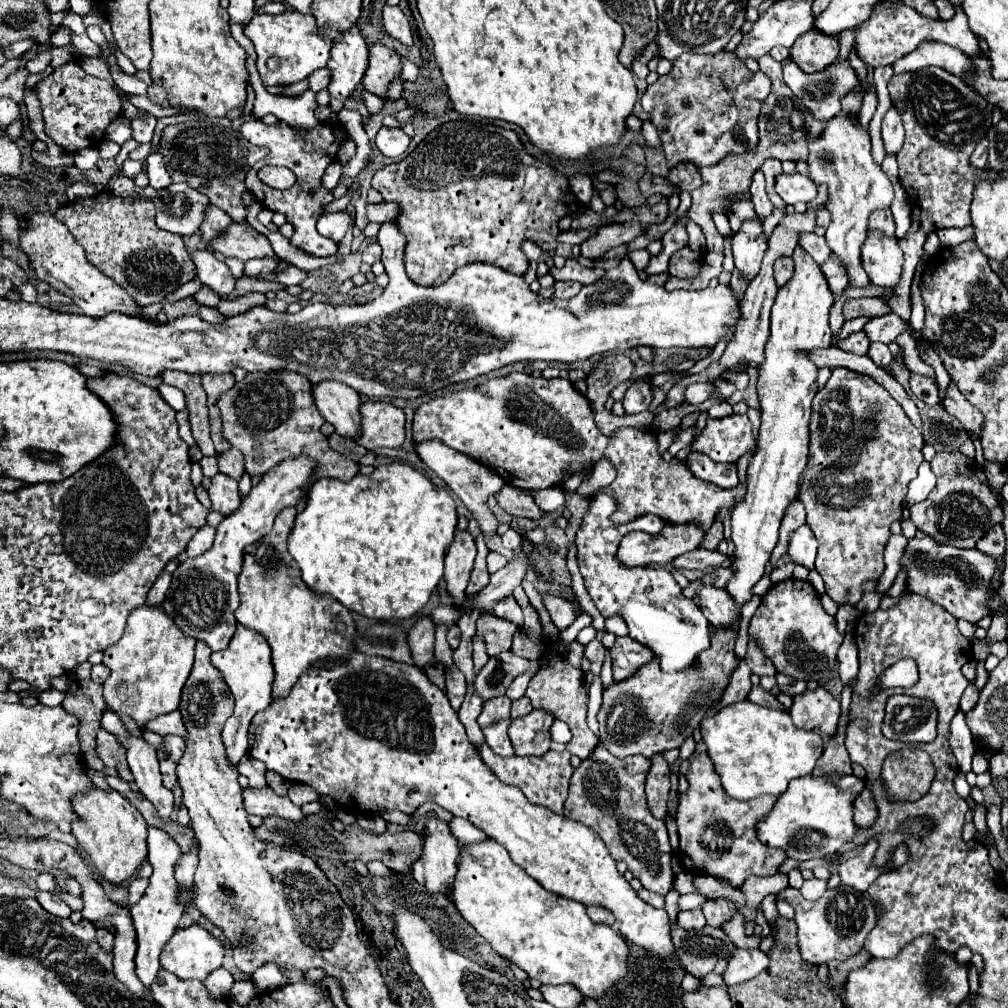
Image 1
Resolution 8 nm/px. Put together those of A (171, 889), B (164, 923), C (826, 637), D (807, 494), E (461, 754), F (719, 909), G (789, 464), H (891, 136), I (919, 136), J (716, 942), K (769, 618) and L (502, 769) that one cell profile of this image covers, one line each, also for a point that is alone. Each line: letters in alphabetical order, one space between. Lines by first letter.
A B
C K
D
E
F
G
H
I
J
L

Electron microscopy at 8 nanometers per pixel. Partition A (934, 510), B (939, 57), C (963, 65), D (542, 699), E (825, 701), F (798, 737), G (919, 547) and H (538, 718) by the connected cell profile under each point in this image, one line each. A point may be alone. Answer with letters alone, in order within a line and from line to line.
A
B C
D
E
F
G
H

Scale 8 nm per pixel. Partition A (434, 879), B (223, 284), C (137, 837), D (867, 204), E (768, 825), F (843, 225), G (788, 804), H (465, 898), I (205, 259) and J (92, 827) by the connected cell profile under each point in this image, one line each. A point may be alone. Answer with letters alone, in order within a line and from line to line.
A
B I
C J
D F
E G
H

